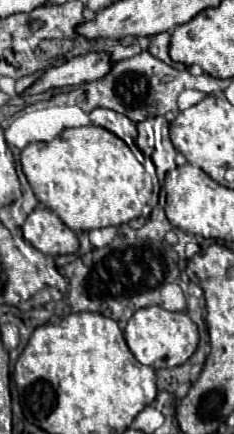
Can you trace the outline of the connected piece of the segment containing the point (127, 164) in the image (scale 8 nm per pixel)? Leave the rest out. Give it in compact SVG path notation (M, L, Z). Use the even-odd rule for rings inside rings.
M95 125L65 129L49 143L27 145L21 151L21 167L39 203L53 213L59 213L59 217L63 217L63 221L67 221L67 227L73 231L91 231L109 225L119 227L123 223L129 223L131 219L147 217L150 209L158 202L160 184L151 159L145 157L141 163L137 157L135 159L135 153L131 153L131 147L127 147L125 141L115 137L115 133L107 133L107 129L99 129Z

